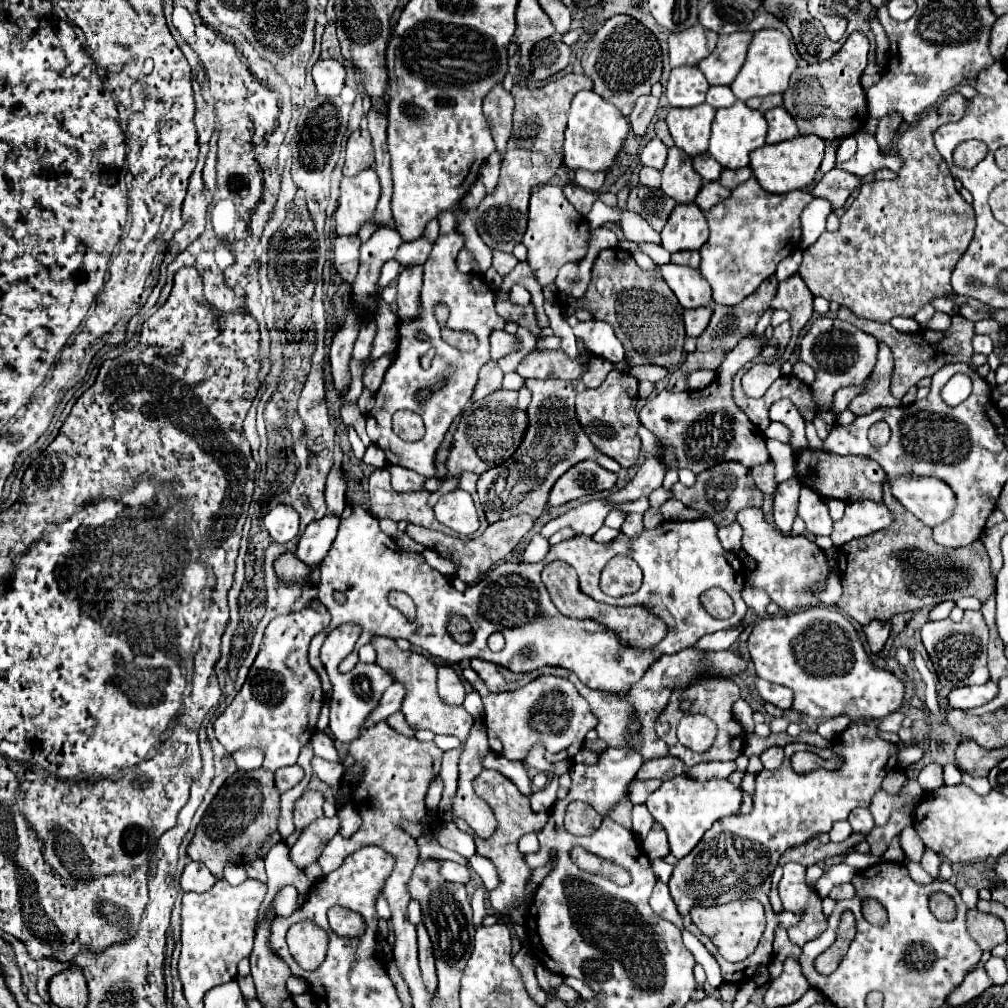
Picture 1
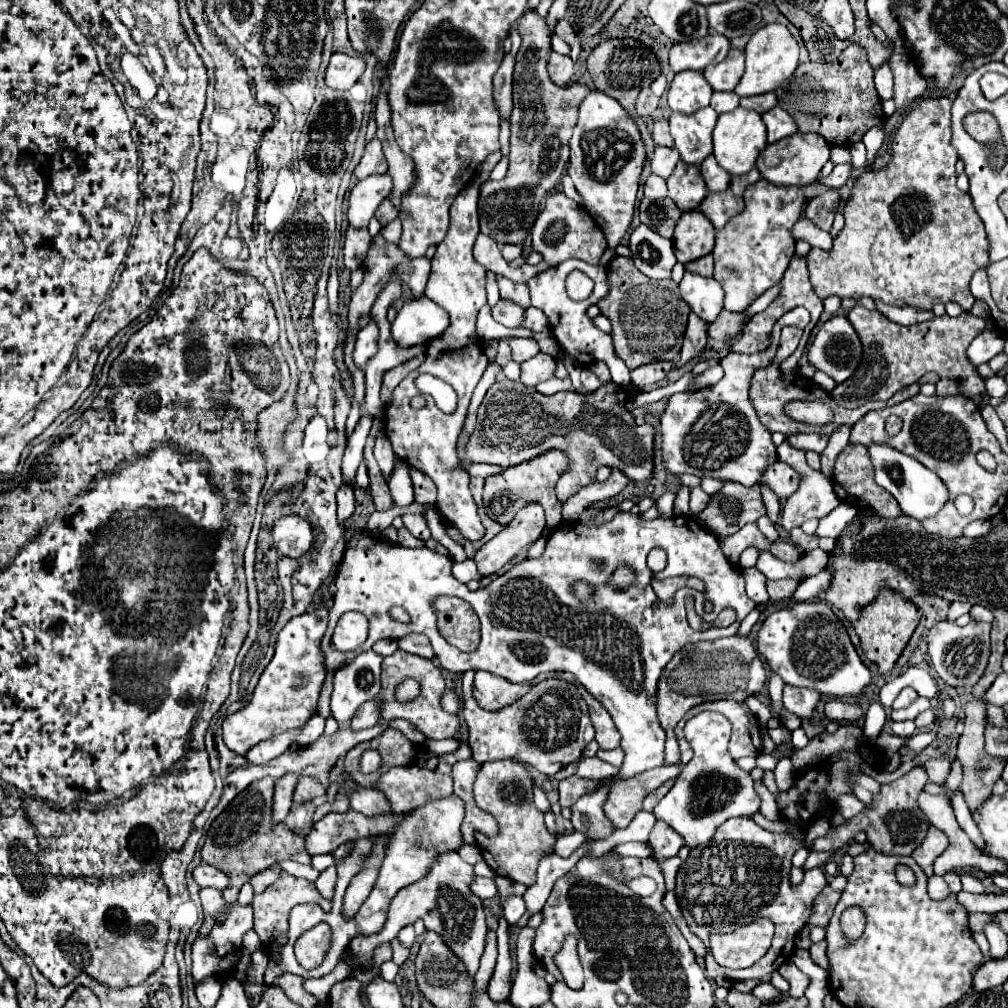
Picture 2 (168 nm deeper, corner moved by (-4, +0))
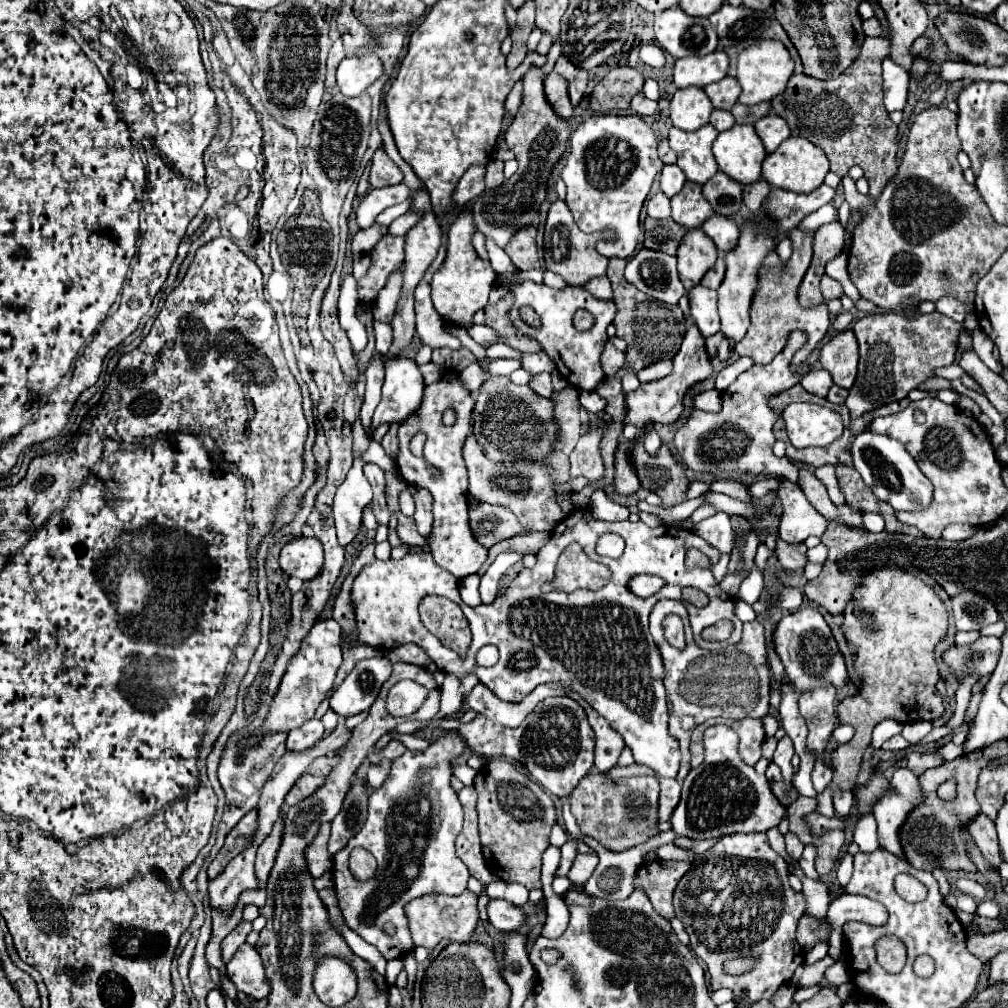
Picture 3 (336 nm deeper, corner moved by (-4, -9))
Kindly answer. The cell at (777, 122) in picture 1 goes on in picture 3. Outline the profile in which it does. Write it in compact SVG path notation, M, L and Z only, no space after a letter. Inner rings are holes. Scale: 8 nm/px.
M765 115L763 119L759 119L755 123L755 131L759 135L759 139L763 141L767 153L773 153L791 133L787 127L787 121L781 119L779 115Z

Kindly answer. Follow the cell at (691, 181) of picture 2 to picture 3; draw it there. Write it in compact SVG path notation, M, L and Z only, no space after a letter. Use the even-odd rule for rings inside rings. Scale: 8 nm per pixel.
M687 181L683 191L671 199L671 209L673 209L673 219L685 229L697 229L701 227L711 215L713 209L707 203L707 199L701 193L701 185Z

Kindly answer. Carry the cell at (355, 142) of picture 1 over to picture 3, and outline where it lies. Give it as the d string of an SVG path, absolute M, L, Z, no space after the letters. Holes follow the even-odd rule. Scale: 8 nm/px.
M377 149L369 171L371 187L387 187L387 185L397 185L401 181L403 181L401 169L393 163L393 159L383 149Z

